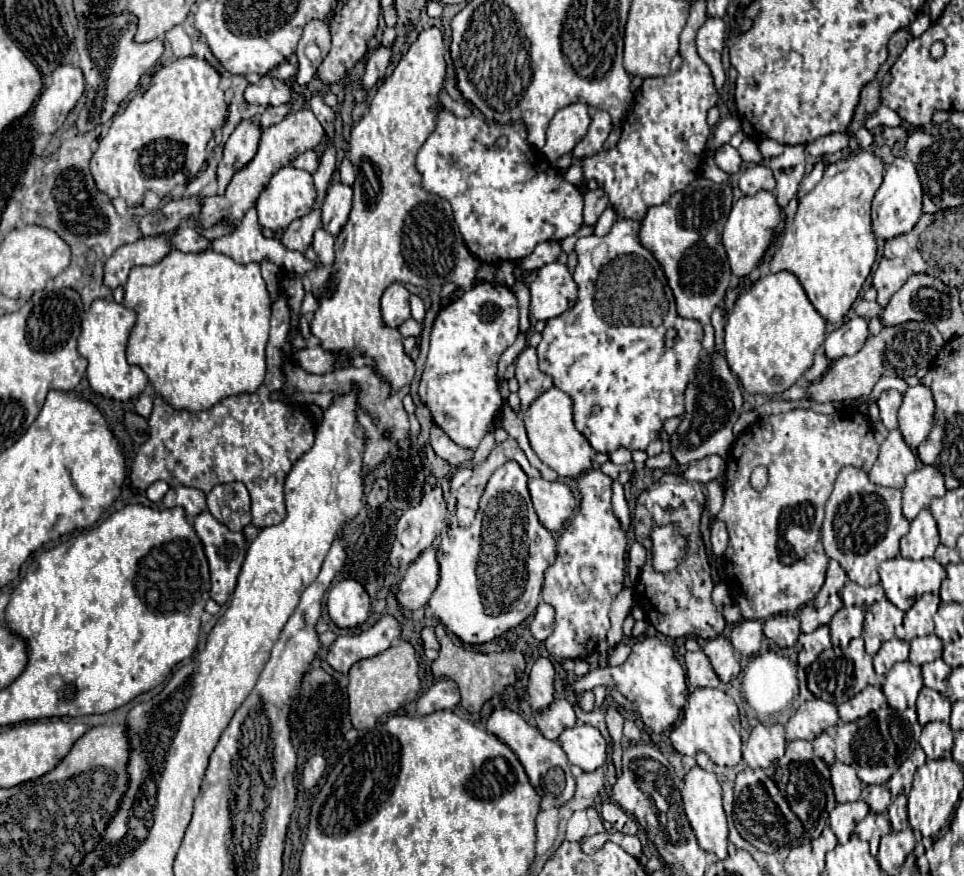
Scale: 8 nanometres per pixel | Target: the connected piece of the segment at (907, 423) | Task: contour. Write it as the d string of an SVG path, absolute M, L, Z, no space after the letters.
M916 384L904 392L900 410L898 410L898 428L904 436L904 442L916 450L916 446L930 434L934 416L934 400L926 386Z

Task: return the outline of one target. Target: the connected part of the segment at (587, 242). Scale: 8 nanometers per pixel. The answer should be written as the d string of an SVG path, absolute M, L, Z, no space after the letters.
M618 220L610 234L592 234L576 242L576 304L546 322L542 342L538 344L540 372L552 376L554 386L572 398L576 430L586 436L596 452L604 454L612 454L620 446L628 450L646 450L650 442L660 440L662 426L668 418L684 414L684 392L698 372L704 338L698 320L678 316L666 276L656 258L638 242L638 230L640 222Z

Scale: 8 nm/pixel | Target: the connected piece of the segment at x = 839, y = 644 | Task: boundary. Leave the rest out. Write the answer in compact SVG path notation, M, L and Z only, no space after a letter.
M866 604L862 606L842 606L829 623L831 642L836 648L848 647L852 638L862 637Z

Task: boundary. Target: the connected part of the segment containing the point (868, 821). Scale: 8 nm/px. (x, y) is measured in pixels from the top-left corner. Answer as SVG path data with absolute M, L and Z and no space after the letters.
M868 812L868 816L862 822L858 822L858 826L856 826L854 832L858 834L858 838L866 840L870 844L870 852L876 854L880 838L890 832L890 820L886 818L886 814Z

